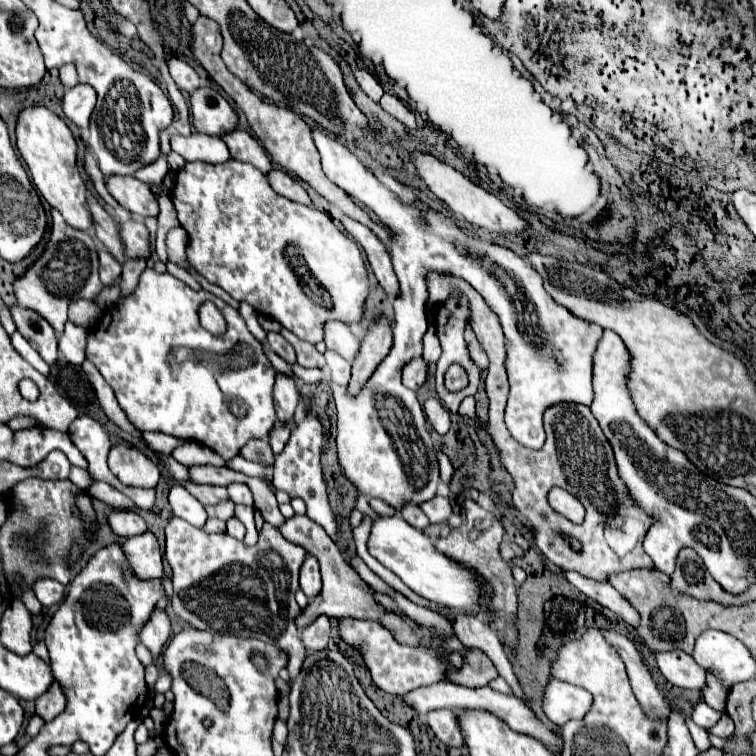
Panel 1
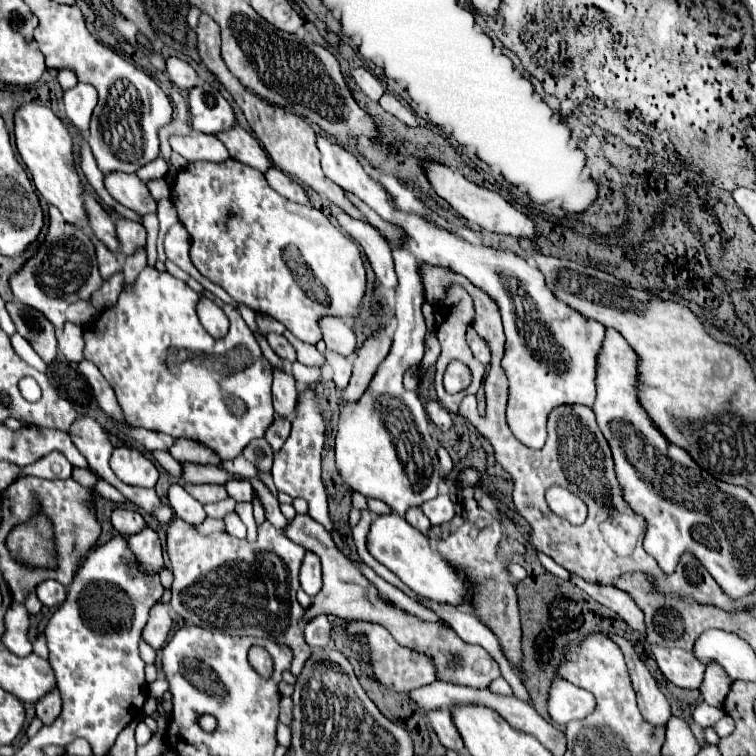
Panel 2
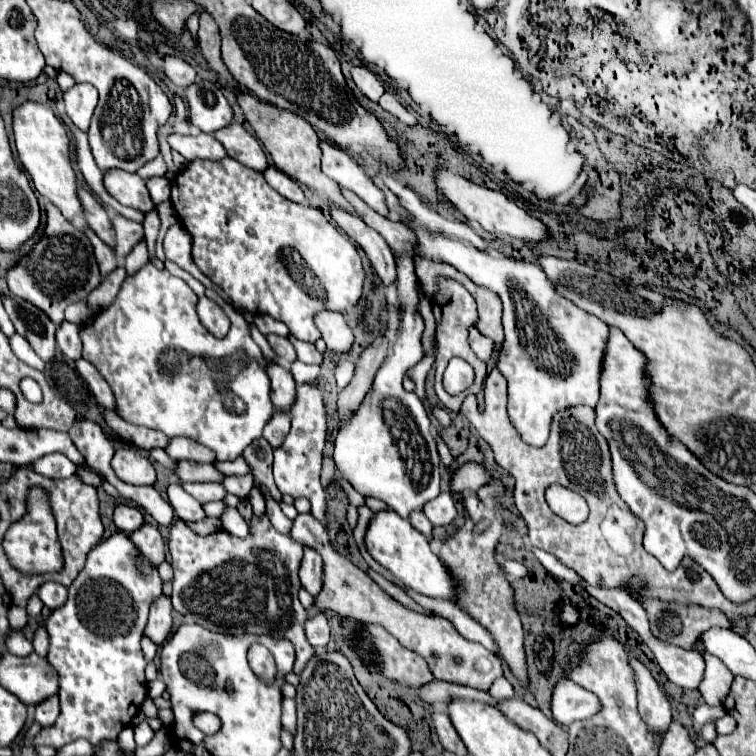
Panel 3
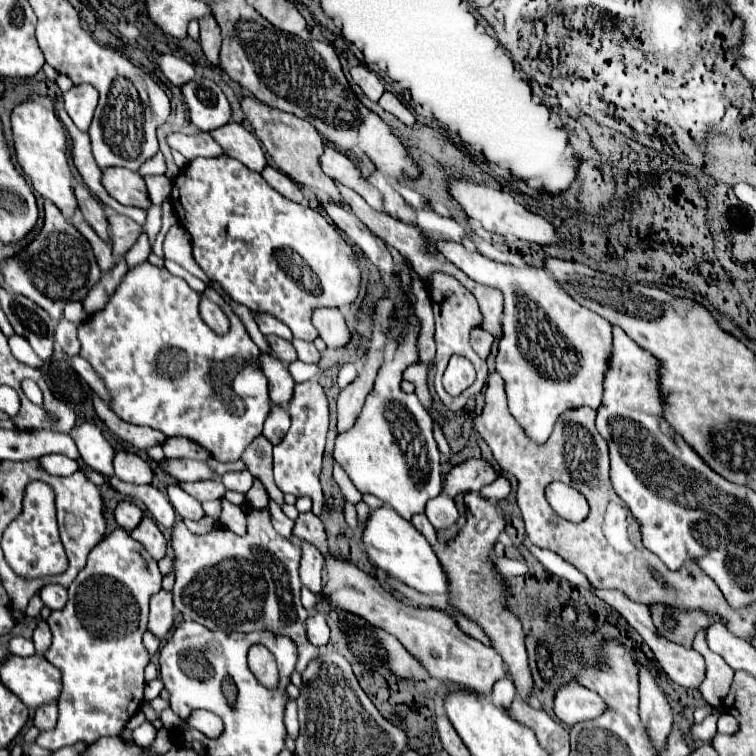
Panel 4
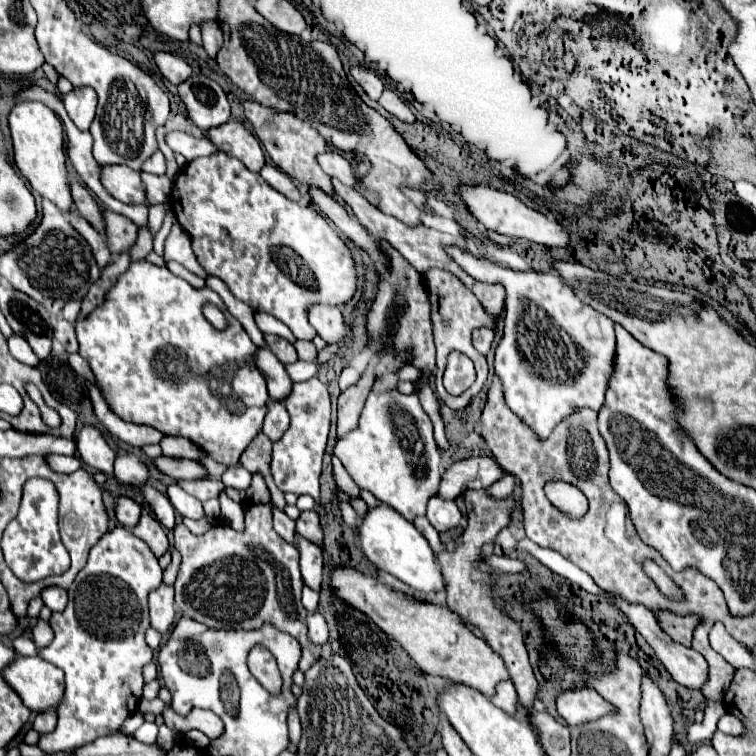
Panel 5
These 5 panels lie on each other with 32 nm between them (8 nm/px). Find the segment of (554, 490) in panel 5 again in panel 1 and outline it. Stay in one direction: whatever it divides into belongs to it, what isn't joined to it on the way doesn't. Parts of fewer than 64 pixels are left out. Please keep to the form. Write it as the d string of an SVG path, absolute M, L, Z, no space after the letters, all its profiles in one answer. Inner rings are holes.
M552 488L550 494L548 494L548 500L550 500L550 506L560 512L562 516L566 516L568 520L580 524L584 520L584 506L580 504L578 498L574 498L572 494L568 494L566 490L562 488Z

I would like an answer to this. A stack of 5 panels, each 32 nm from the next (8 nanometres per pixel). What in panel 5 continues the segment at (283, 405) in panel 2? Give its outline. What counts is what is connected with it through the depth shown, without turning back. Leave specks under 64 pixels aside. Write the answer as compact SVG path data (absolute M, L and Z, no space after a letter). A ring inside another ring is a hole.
M258 348L256 354L256 366L264 374L268 382L270 398L276 402L284 402L284 398L292 392L292 380L284 368L282 362L274 358L274 354L268 348Z

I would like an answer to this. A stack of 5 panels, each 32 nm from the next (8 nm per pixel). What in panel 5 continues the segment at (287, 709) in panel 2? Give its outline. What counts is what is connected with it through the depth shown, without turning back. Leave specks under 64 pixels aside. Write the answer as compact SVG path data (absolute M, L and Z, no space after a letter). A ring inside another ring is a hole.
M292 706L292 710L288 712L288 732L290 732L290 742L298 744L302 728L300 728L300 720L298 720L298 714L296 714L296 706Z

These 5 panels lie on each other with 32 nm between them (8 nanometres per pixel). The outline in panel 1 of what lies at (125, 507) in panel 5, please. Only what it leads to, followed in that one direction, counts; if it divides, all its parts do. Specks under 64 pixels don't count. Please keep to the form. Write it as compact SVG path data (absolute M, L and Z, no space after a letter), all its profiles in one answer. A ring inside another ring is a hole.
M114 510L108 514L108 526L118 538L132 538L146 532L146 522L140 514L130 510Z

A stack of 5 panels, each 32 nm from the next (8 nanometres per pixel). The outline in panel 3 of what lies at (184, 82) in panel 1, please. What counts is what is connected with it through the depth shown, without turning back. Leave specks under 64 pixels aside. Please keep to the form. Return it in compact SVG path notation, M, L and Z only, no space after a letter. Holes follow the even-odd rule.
M176 56L164 58L164 74L180 88L188 88L196 80L194 68L188 62L184 62L182 58L176 58Z

